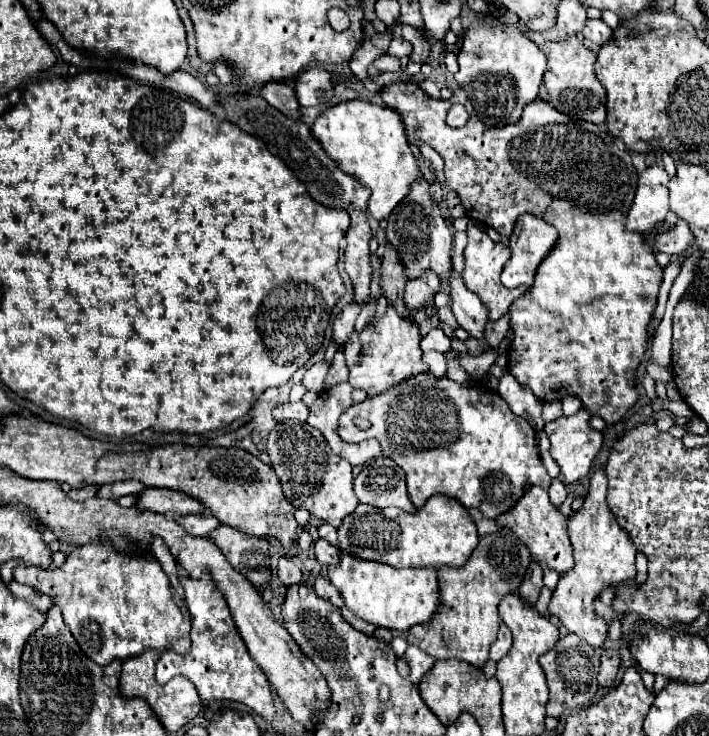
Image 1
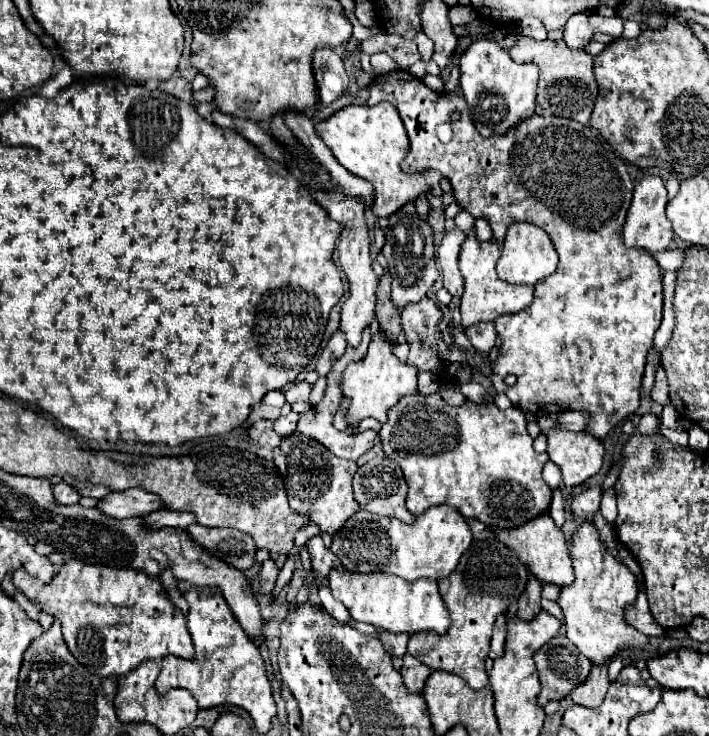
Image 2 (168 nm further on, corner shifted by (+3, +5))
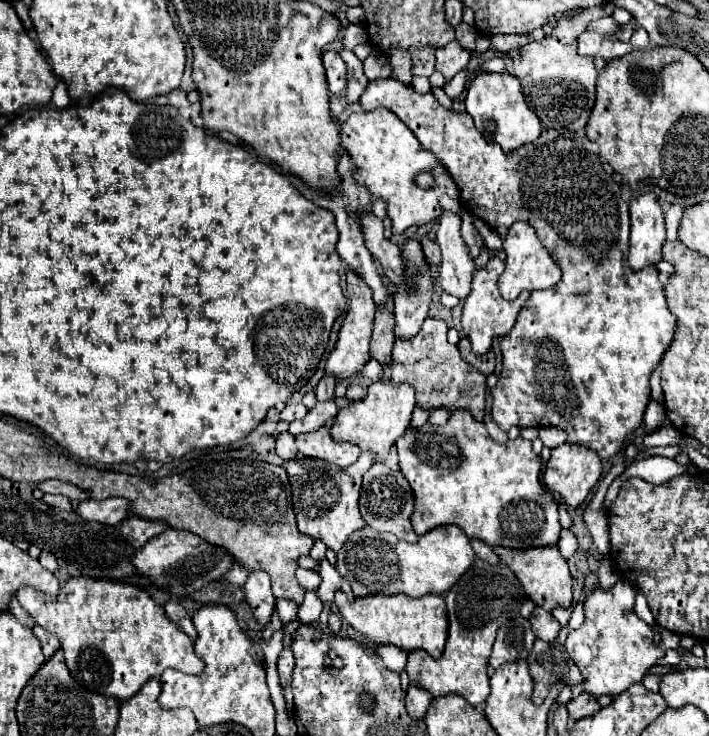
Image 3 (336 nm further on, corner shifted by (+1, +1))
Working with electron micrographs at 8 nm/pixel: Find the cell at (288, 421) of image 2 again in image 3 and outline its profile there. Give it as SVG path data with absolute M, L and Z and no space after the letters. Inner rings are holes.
M283 432L277 436L277 446L275 446L275 452L279 458L283 458L285 462L287 460L293 460L297 458L297 448L295 448L295 438L289 434L289 432Z

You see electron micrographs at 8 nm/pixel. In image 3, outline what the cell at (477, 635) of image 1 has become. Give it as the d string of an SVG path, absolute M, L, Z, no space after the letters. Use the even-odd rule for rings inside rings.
M475 560L469 572L445 594L445 602L449 614L449 636L443 656L433 660L427 652L411 652L405 672L413 686L427 690L433 698L455 692L477 708L489 696L487 662L495 634L509 618L519 616L525 592L521 592L519 580L503 564L491 568L491 564L485 564L483 560Z

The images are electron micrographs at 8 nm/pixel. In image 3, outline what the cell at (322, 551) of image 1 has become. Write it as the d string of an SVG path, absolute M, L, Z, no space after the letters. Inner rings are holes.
M321 560L319 566L321 566L319 568L319 576L323 578L323 582L321 582L319 590L317 590L317 596L321 598L323 604L329 604L331 606L333 604L333 596L341 588L343 578L341 578L341 574L327 560Z

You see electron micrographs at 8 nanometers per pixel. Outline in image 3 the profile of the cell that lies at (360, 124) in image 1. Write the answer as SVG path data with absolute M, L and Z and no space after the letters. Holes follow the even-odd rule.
M385 108L351 114L341 126L341 148L349 152L353 164L357 166L357 180L361 180L361 184L365 184L373 196L379 196L387 202L387 216L393 222L393 234L401 234L409 226L423 226L439 218L439 196L459 194L453 178L449 172L445 172L437 156L425 150L415 134ZM419 172L431 172L435 176L435 184L431 188L419 188L415 184Z

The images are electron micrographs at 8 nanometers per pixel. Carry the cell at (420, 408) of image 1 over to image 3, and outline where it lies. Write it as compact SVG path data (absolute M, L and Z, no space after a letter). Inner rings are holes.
M461 410L455 412L449 422L433 434L421 434L419 430L409 428L407 434L397 442L397 452L401 472L409 480L415 494L413 530L417 536L427 534L433 528L453 524L459 526L469 538L479 538L489 546L523 550L553 546L559 542L561 524L557 502L539 480L541 458L531 450L531 442L517 438L509 440L507 444L497 444L489 438L483 422L475 422L469 412Z

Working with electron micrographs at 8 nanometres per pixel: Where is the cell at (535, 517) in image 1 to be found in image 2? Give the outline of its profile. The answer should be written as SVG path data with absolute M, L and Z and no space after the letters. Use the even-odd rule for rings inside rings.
M539 514L533 520L517 526L517 528L497 530L497 538L503 544L507 544L519 556L519 560L523 560L525 566L529 566L531 574L537 580L553 582L557 586L565 586L565 584L573 582L573 566L571 566L571 556L569 556L569 548L567 548L563 530L559 526L555 526L555 522L551 520L549 514Z

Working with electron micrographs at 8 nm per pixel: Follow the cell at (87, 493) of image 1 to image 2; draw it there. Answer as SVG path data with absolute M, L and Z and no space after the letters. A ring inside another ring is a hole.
M59 482L59 484L55 484L53 486L53 494L55 494L55 498L61 502L61 504L75 504L75 502L79 502L79 492L75 492L75 488L69 484L67 486L67 482Z

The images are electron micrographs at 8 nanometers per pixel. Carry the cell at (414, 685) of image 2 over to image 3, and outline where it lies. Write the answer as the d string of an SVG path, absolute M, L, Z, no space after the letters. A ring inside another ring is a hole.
M409 688L405 702L407 702L409 716L413 720L419 720L425 716L425 712L431 704L431 696L429 696L429 692L421 692L421 688Z

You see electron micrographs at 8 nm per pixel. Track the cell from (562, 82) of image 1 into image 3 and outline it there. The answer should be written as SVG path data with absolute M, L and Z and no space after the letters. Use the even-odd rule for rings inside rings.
M607 2L603 6L581 10L573 18L561 18L545 40L525 44L513 58L513 74L521 80L521 92L525 96L525 102L537 114L545 128L585 128L595 104L597 70L593 66L593 60L577 54L577 36L587 28L589 22L611 16L613 8L615 6Z

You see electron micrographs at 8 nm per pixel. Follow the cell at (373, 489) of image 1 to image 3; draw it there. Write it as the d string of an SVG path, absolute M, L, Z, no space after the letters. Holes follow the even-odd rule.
M389 452L389 458L381 464L373 464L365 474L363 474L363 488L361 488L361 516L363 520L375 528L377 532L391 532L399 540L405 540L409 544L415 544L419 536L415 534L411 526L411 514L413 514L413 490L405 476L399 470L399 460L397 452Z

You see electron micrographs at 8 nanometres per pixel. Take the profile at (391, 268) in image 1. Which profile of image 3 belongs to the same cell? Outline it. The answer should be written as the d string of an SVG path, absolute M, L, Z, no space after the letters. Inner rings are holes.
M379 310L373 324L373 336L371 336L371 358L381 362L381 366L387 366L391 362L391 350L393 350L393 314L389 310Z

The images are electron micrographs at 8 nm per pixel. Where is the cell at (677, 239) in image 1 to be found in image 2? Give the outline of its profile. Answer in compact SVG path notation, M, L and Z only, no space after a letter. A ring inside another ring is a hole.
M647 174L641 180L635 182L635 192L633 192L633 200L627 212L627 220L623 226L623 240L627 246L635 246L635 248L643 248L647 252L663 252L669 248L671 240L673 240L673 226L669 222L669 218L665 216L665 204L667 204L667 190L665 190L665 182L661 180L661 176L657 174Z

